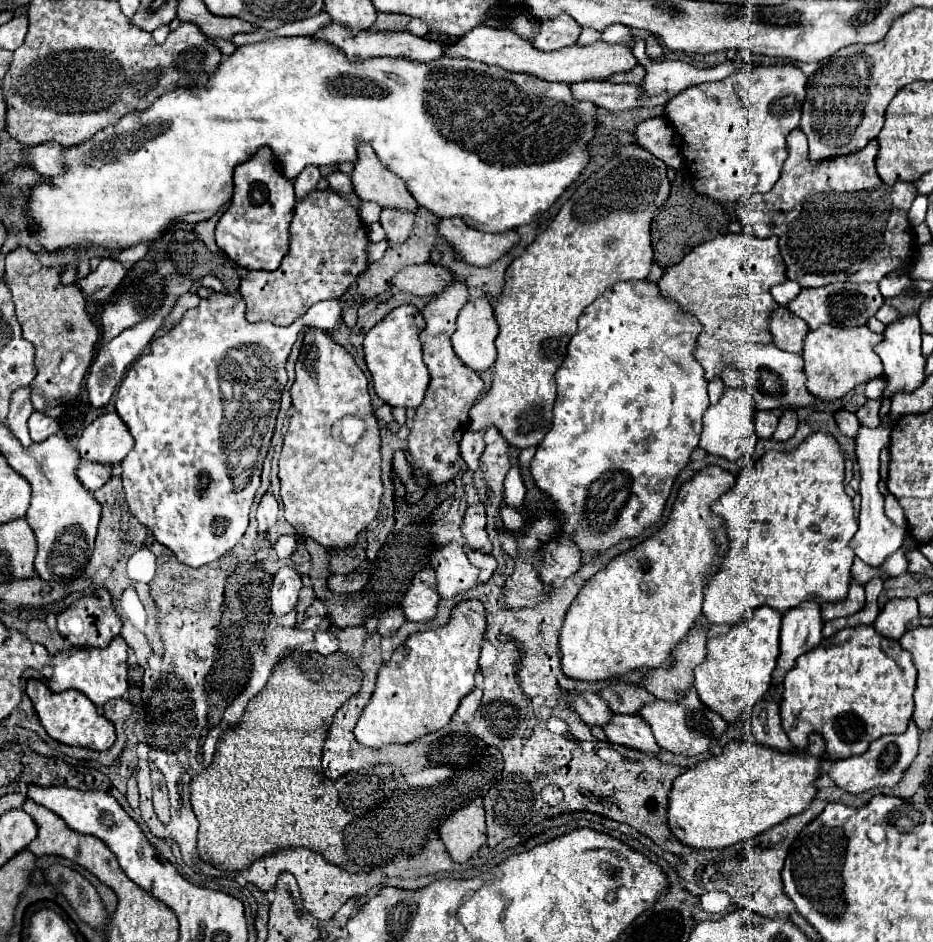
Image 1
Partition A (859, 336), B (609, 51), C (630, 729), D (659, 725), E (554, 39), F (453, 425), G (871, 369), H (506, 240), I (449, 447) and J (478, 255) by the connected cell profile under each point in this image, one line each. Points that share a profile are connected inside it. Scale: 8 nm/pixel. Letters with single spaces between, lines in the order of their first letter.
A G
B
C
D
E
F I
H J

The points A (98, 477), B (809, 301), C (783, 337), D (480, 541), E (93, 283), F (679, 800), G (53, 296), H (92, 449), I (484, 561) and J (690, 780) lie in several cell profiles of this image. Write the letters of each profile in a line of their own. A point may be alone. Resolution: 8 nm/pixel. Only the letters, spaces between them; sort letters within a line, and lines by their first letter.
A
B
C
D
E
F J
G
H
I

